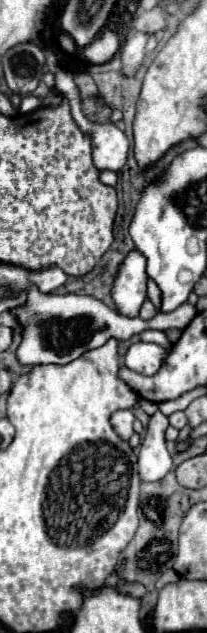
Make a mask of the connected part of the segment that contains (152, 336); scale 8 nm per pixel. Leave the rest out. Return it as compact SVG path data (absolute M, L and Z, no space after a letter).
M144 330L144 332L140 334L140 340L142 340L142 342L156 342L156 344L160 344L160 346L168 346L168 340L166 340L164 332L160 332L160 330Z

